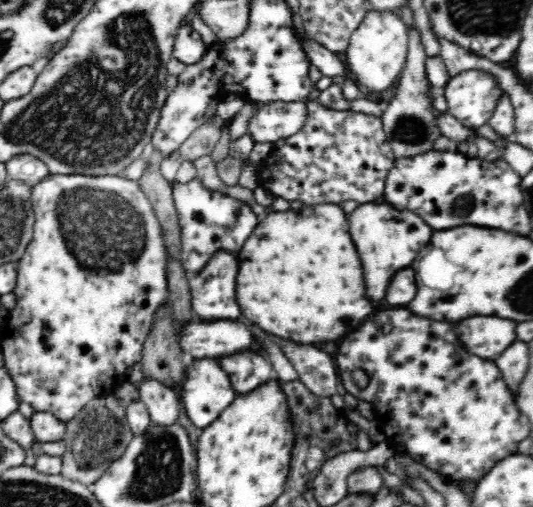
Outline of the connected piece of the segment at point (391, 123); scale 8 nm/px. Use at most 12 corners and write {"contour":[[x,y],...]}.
{"contour":[[421,33],[381,116],[396,156],[433,151],[441,136],[427,97]]}

